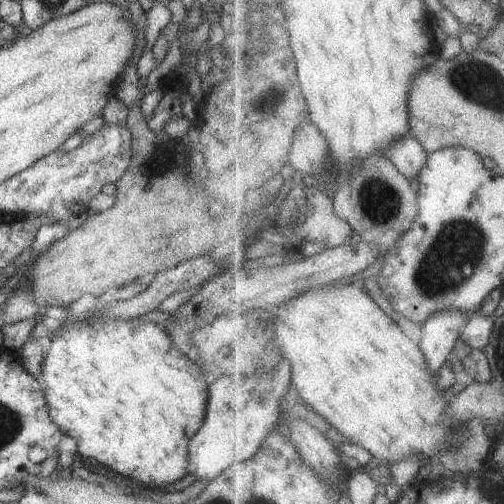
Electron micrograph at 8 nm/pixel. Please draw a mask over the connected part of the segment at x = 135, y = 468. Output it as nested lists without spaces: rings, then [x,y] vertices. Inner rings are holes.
[[[71,316],[61,321],[58,329],[50,334],[51,346],[46,359],[41,364],[41,376],[46,384],[45,399],[49,408],[52,422],[63,432],[76,440],[77,452],[84,458],[94,458],[102,466],[106,466],[112,472],[124,478],[139,482],[145,487],[161,490],[168,485],[178,482],[186,475],[190,475],[188,441],[197,433],[204,424],[206,405],[208,400],[208,387],[210,378],[204,375],[198,364],[186,358],[172,342],[171,336],[156,323],[144,323],[138,321],[138,317],[132,319],[106,320],[104,317],[100,322],[86,324],[78,321],[78,317]]]

